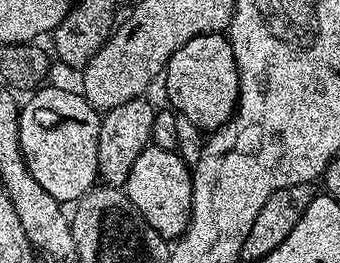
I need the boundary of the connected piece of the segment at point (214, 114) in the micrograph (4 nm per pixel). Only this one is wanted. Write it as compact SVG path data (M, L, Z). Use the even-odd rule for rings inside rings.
M224 34L200 35L191 37L187 45L175 49L175 53L167 61L163 72L165 79L165 91L169 94L168 106L180 118L191 121L195 126L201 128L202 132L212 133L218 127L228 123L237 110L237 98L239 97L239 85L241 84L241 74L235 61L235 53L231 49L228 38Z

